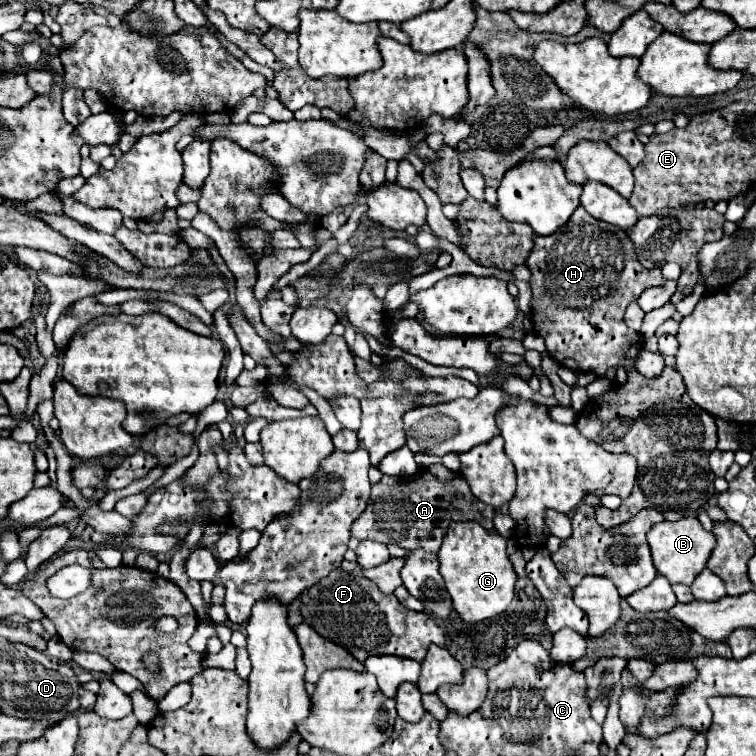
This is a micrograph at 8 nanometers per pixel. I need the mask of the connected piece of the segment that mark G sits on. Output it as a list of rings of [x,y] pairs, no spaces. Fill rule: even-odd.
[[[454,522],[446,530],[438,558],[454,610],[464,622],[474,624],[494,618],[512,602],[516,572],[506,554],[506,538],[502,538],[498,532],[486,532],[478,522]]]

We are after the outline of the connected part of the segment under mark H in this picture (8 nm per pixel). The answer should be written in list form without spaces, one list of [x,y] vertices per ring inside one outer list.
[[[580,206],[572,216],[570,220],[554,234],[550,236],[534,236],[534,248],[526,260],[526,266],[530,268],[532,272],[532,278],[530,278],[530,286],[532,286],[532,324],[534,324],[534,334],[542,336],[544,342],[546,342],[546,348],[550,352],[550,356],[560,364],[560,366],[566,366],[574,372],[592,372],[596,376],[606,376],[606,372],[610,368],[624,368],[624,370],[634,370],[634,362],[638,362],[638,352],[642,352],[642,346],[644,346],[644,338],[640,332],[630,332],[630,328],[626,328],[622,316],[626,312],[626,306],[630,302],[636,302],[638,296],[650,288],[650,286],[658,286],[664,282],[660,270],[646,270],[638,258],[636,258],[636,252],[634,252],[634,244],[632,240],[628,238],[628,234],[622,230],[622,228],[614,228],[612,224],[606,224],[606,222],[600,222],[600,220],[594,220],[590,214],[586,214],[586,210]]]

